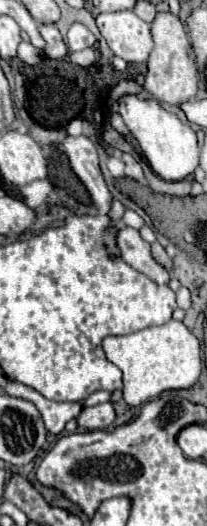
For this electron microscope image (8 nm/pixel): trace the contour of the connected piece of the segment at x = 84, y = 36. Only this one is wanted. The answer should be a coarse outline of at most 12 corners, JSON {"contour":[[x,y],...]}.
{"contour":[[72,24],[66,34],[70,52],[92,48],[96,36],[84,24]]}

